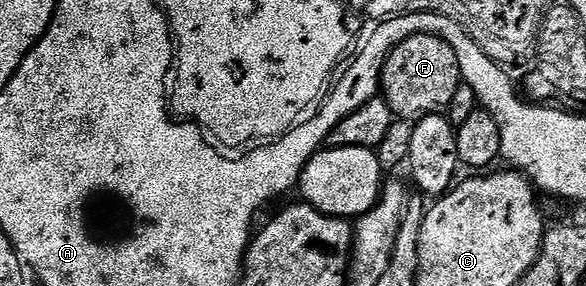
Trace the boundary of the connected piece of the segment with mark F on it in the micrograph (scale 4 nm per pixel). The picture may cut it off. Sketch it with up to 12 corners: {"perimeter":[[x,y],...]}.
{"perimeter":[[419,32],[387,55],[381,96],[408,122],[446,113],[457,54]]}

